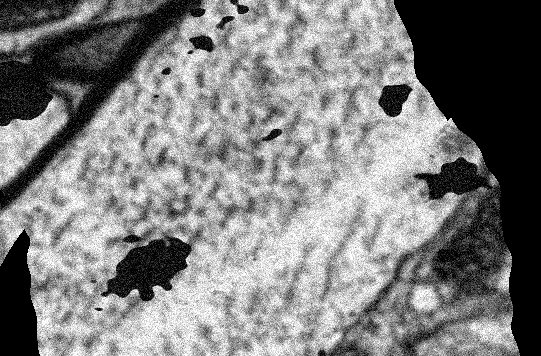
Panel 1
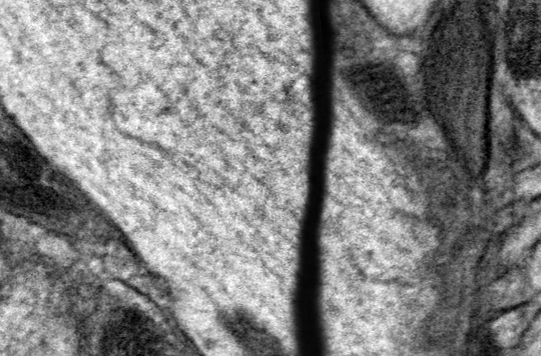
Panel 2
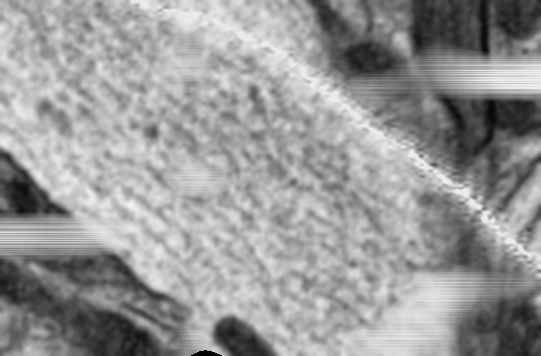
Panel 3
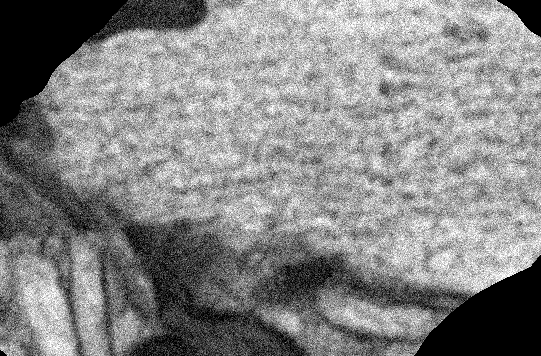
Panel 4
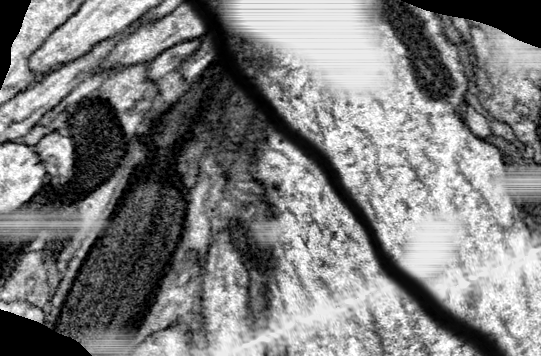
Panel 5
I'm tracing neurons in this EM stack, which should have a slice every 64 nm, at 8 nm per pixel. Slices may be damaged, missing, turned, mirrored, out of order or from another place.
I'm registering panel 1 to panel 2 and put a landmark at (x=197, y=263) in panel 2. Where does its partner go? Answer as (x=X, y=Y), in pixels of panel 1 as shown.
(x=370, y=235)

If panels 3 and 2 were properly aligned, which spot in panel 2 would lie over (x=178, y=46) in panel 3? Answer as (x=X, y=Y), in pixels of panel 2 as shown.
(x=215, y=30)

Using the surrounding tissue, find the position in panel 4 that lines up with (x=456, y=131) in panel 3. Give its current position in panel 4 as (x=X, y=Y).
(x=188, y=305)

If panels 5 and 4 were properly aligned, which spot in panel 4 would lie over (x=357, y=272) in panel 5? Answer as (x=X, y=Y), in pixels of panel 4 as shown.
(x=375, y=177)

